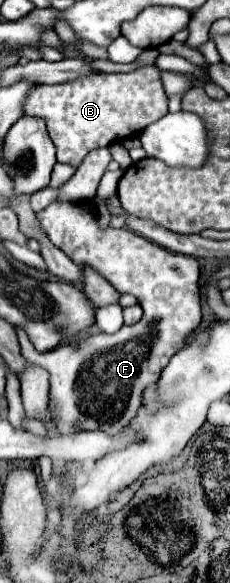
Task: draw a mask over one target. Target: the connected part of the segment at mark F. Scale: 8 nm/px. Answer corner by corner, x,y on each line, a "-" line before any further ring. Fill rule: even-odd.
53,201
45,211
35,213
35,219
39,225
39,231
47,235
47,239
61,247
67,257
79,265
89,267
97,271
101,277
105,277
119,293
135,295
139,305
143,307
143,319
135,325
123,325
117,333
107,335
91,335
81,349
69,349
67,343
57,345
49,351
35,351
27,333
19,327
17,341
21,345
21,355
29,363
37,363
51,375
51,401
57,403
57,409
53,413
57,427
61,433
77,433
77,431
93,431
101,429
109,435
117,433
121,427
125,427
141,407
141,393
145,385
159,379
163,367
169,363
169,357
183,347
187,335
191,335
201,325
201,307
199,307
199,263
193,257
187,255
173,255
171,251
159,247
157,243
147,241
145,237
129,231
129,229
103,229
97,221
95,205
93,201

